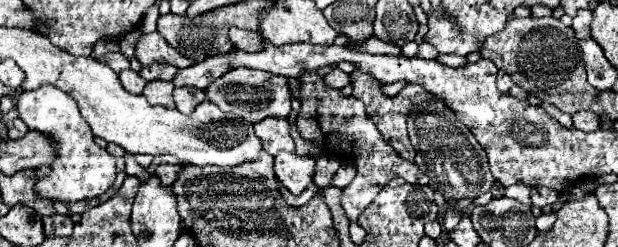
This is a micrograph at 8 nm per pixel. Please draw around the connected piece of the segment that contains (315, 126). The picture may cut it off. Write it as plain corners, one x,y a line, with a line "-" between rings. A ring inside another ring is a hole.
301,71
301,89
299,89
299,101
301,111
297,117
299,133
305,141
311,141
321,155
327,153
333,157
341,155
343,163
351,163
357,169
357,177
345,187
341,195
341,205
345,207
347,217
355,223
357,217
365,211
365,207
377,197
381,187
385,187
393,177
403,177
411,185
429,185
429,177
415,165
405,159
401,159
393,147
389,147
381,133
377,131
377,125
369,119
365,113
365,105
355,97
343,97
337,89
325,85
323,77
319,77
315,71
-
329,137
329,145
327,145
-
339,143
353,143
349,149
339,149

